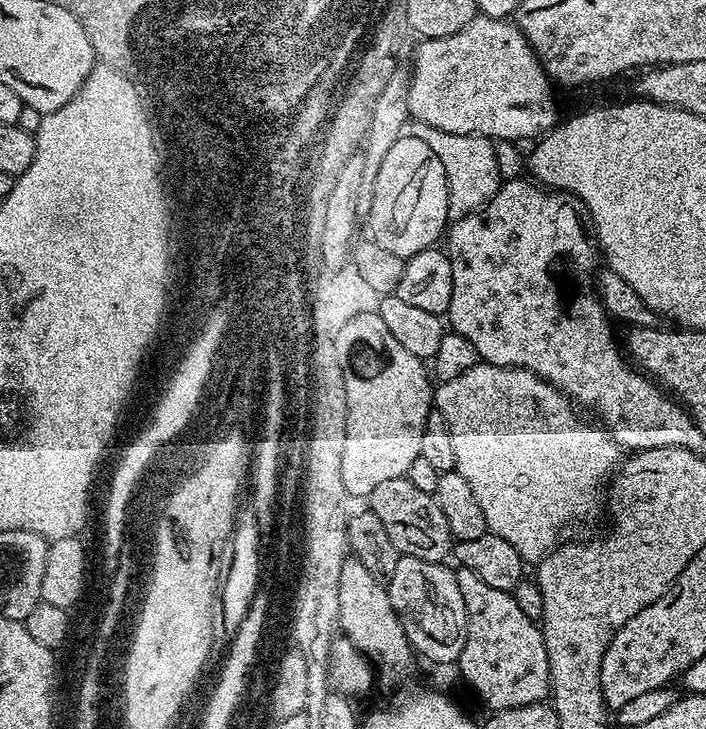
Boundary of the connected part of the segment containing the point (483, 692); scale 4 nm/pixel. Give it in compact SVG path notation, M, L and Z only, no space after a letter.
M457 567L455 574L468 615L466 642L458 661L465 682L480 695L482 703L498 712L541 703L550 692L546 642L541 625L522 614L511 592L486 586L474 570Z

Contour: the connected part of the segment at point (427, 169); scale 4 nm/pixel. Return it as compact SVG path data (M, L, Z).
M409 134L401 135L399 140L390 146L386 154L379 157L380 169L376 172L376 181L372 184L372 201L368 204L368 228L371 239L382 246L390 254L398 254L405 258L418 254L422 250L433 247L436 239L445 235L449 227L448 186L446 172L442 168L437 155L420 138Z

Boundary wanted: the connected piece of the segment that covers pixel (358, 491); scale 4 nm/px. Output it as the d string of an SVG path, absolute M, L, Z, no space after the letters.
M362 312L350 318L346 326L339 331L336 344L338 366L341 367L348 403L346 446L342 454L342 482L349 497L367 498L372 495L374 486L390 482L390 478L407 476L410 462L420 456L422 430L426 426L428 415L434 411L434 384L425 361L410 354L410 351L390 334L389 327L382 322L378 312Z

